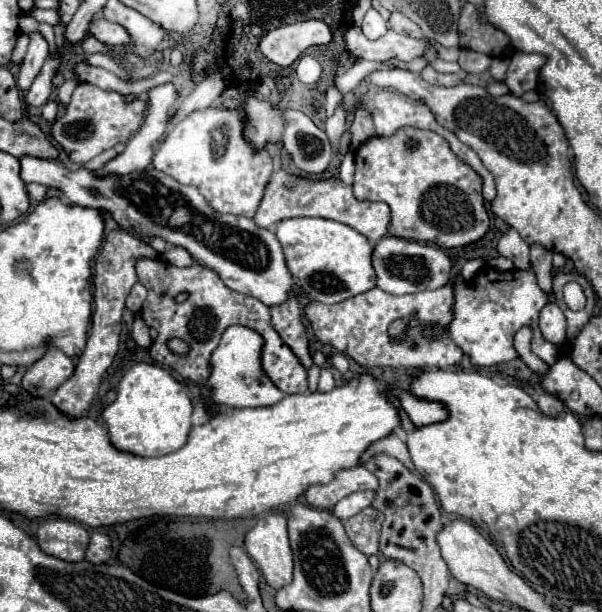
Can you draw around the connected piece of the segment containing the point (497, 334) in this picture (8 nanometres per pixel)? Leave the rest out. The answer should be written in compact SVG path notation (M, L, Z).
M483 266L471 282L467 282L461 274L455 278L455 304L451 312L453 320L447 326L439 326L439 324L425 326L423 336L435 338L447 332L449 338L455 342L455 346L459 346L469 356L473 366L495 366L519 358L513 346L513 336L521 326L531 326L535 332L531 350L535 356L539 356L543 362L551 366L561 358L563 348L547 342L539 332L537 316L547 302L549 302L549 294L539 288L533 268L501 272L491 266Z

